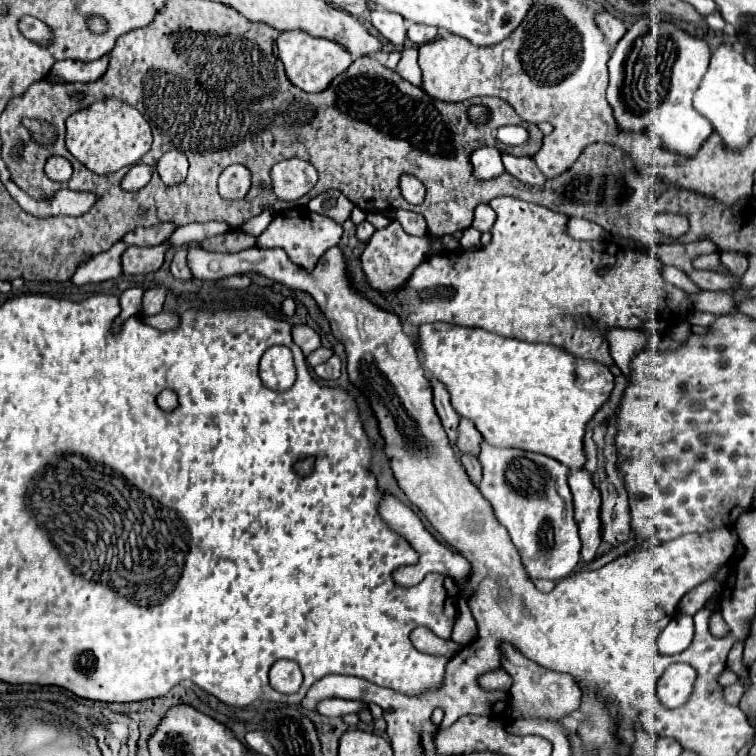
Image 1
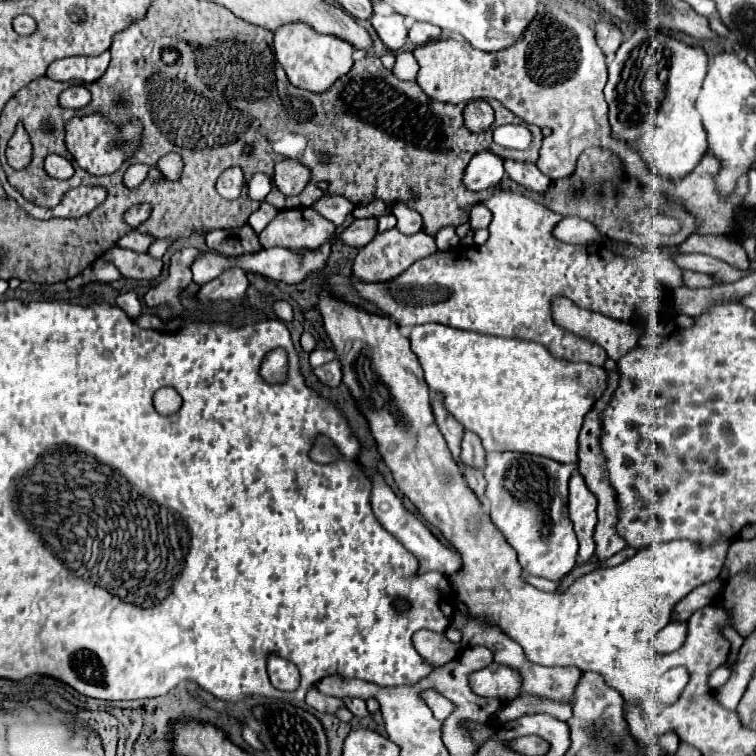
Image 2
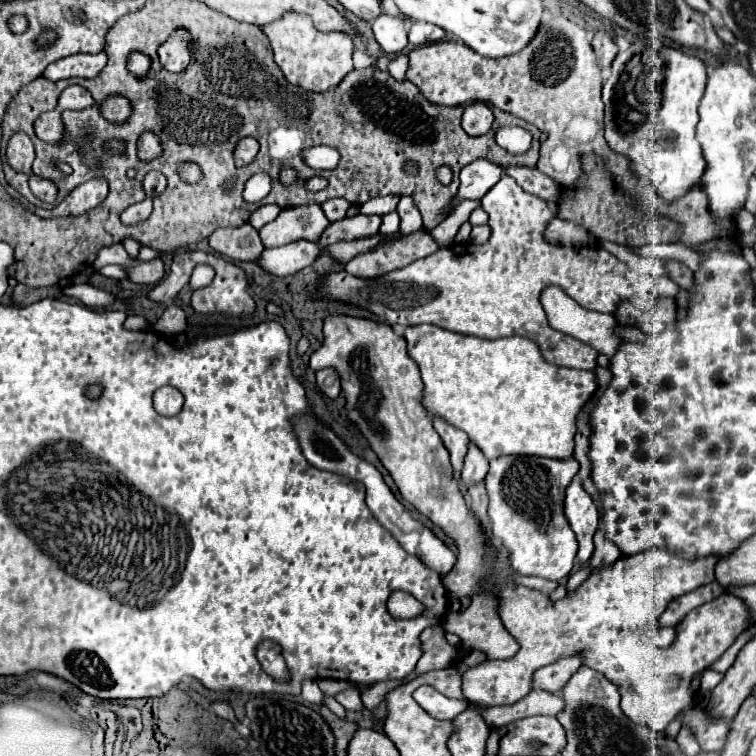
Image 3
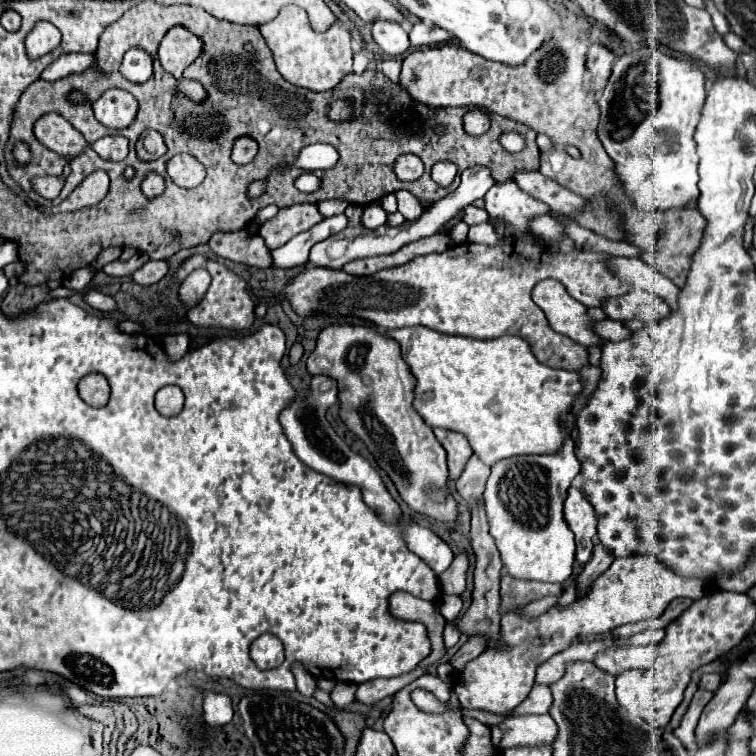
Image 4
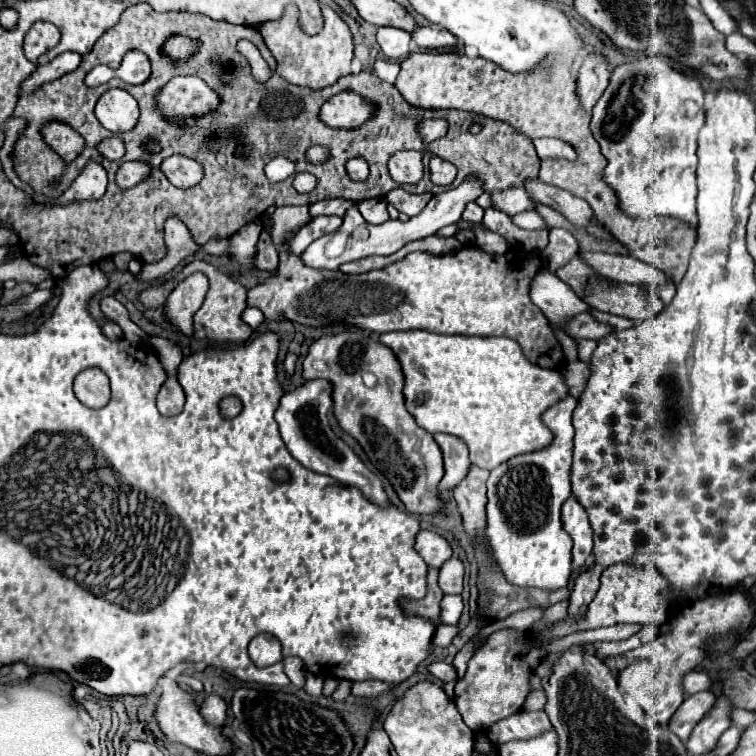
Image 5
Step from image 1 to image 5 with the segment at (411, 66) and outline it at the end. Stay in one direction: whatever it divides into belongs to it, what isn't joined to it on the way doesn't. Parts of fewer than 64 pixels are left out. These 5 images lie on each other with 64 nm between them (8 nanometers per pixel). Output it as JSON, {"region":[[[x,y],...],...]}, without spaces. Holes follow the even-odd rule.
{"region":[[[376,60],[376,62],[374,62],[374,72],[376,72],[384,82],[394,84],[394,82],[396,82],[396,76],[398,76],[398,72],[400,72],[400,64],[398,64],[398,62],[392,62],[392,60]]]}

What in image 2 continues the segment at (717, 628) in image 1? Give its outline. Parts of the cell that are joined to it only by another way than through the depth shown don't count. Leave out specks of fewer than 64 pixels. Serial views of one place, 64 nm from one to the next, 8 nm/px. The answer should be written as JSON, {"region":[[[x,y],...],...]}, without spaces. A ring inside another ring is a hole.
{"region":[[[726,627],[723,629],[722,634],[725,638],[727,638],[731,643],[731,648],[728,654],[728,663],[729,666],[732,666],[737,658],[738,652],[743,645],[744,638],[742,638],[734,628]]]}

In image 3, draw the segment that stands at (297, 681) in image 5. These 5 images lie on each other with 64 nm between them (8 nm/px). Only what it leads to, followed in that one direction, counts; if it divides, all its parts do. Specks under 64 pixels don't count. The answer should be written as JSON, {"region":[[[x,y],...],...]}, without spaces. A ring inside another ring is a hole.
{"region":[[[306,680],[302,686],[302,698],[314,706],[324,706],[324,694],[318,690],[318,684],[314,680]]]}

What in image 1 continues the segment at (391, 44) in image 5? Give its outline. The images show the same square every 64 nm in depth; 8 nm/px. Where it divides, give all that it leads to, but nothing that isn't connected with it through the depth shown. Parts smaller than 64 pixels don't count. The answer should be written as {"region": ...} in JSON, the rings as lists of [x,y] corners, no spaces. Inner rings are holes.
{"region":[[[374,10],[370,14],[370,22],[392,44],[404,44],[406,26],[404,26],[404,18],[400,14],[386,12],[386,10]]]}

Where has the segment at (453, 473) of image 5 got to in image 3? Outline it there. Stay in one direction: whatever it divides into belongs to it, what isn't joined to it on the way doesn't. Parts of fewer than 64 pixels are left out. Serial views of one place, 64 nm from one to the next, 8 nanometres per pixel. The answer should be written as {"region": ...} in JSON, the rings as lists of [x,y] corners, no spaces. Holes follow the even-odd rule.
{"region":[[[440,416],[434,418],[434,428],[440,434],[444,446],[448,448],[454,472],[458,474],[462,470],[462,462],[464,462],[464,456],[466,456],[466,450],[468,450],[468,434],[460,428],[448,424],[446,420],[440,420]]]}

